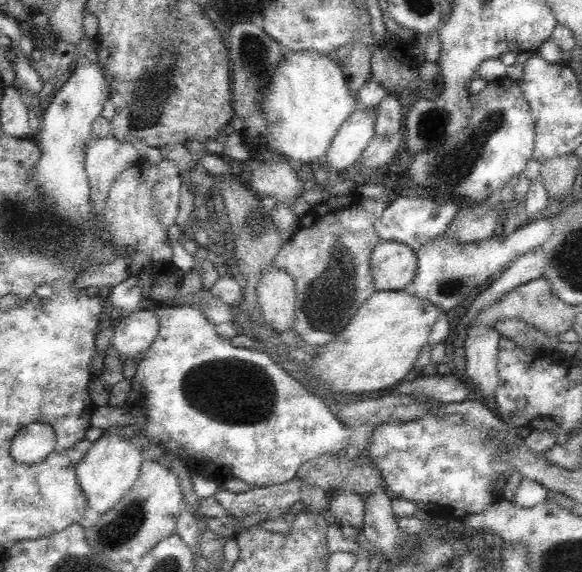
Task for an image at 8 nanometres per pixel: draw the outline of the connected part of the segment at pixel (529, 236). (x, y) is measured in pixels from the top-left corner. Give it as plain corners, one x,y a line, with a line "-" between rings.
541,215
519,226
514,232
508,233
504,240
488,239
463,245
452,243
446,238
437,238
427,242
416,251
416,276
412,280
409,290
416,293
418,297
430,301
440,310
448,312
464,296
468,296
471,290
490,282
491,276
503,271
518,256
544,244
552,236
552,232
556,232
560,228
562,222
564,222
562,215
554,218

